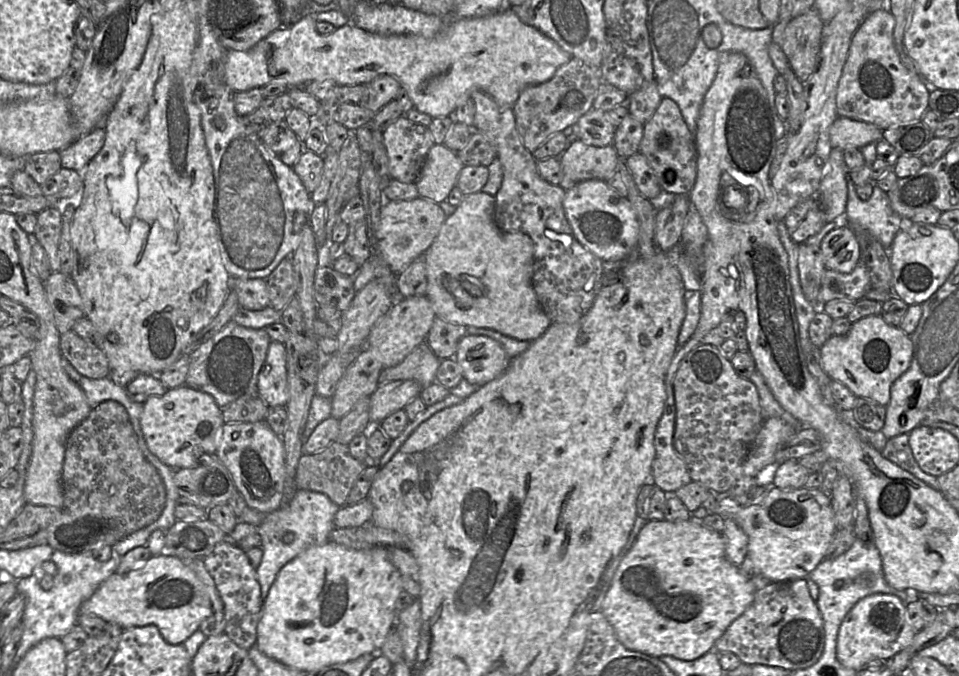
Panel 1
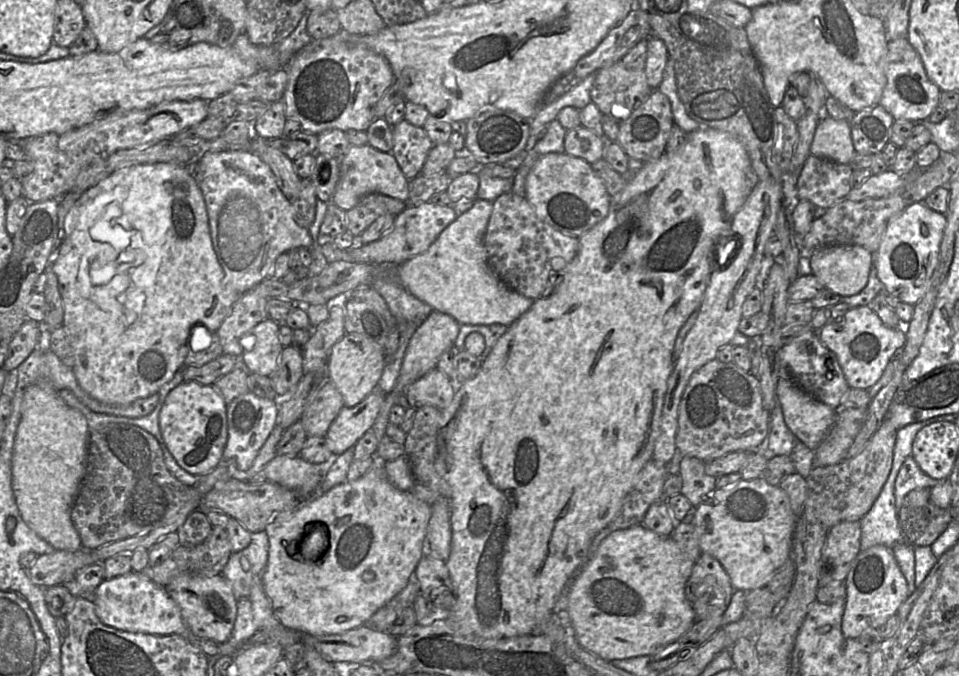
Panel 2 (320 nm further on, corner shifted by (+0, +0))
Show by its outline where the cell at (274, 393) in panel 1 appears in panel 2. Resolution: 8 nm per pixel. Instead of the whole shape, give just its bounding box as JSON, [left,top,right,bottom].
[241,318,284,377]

